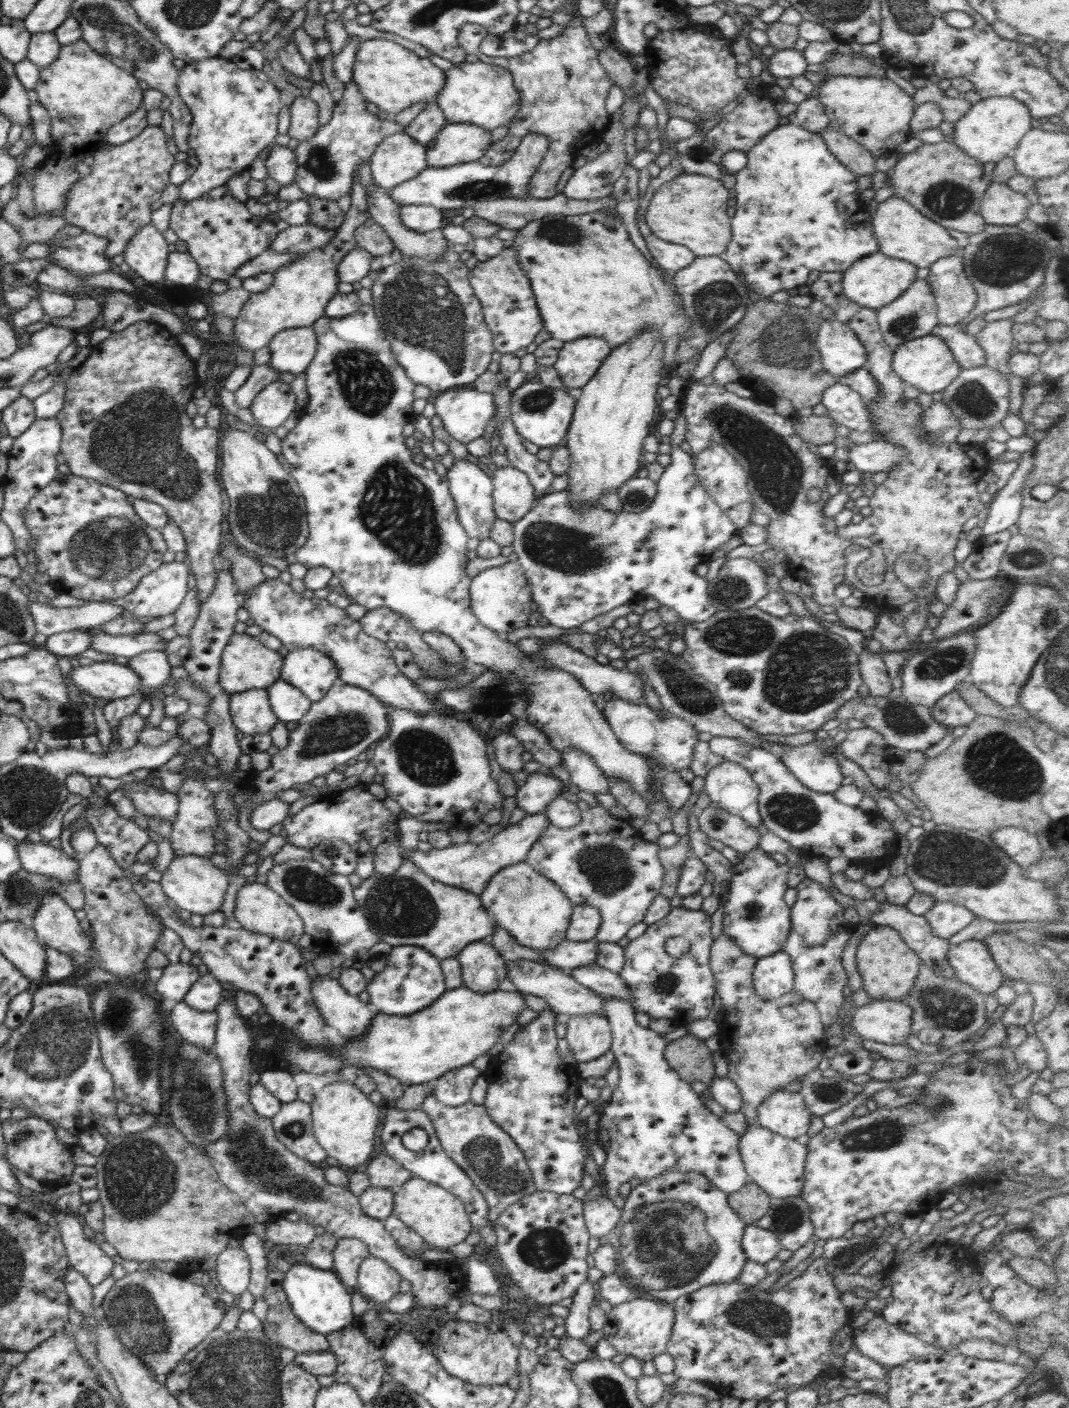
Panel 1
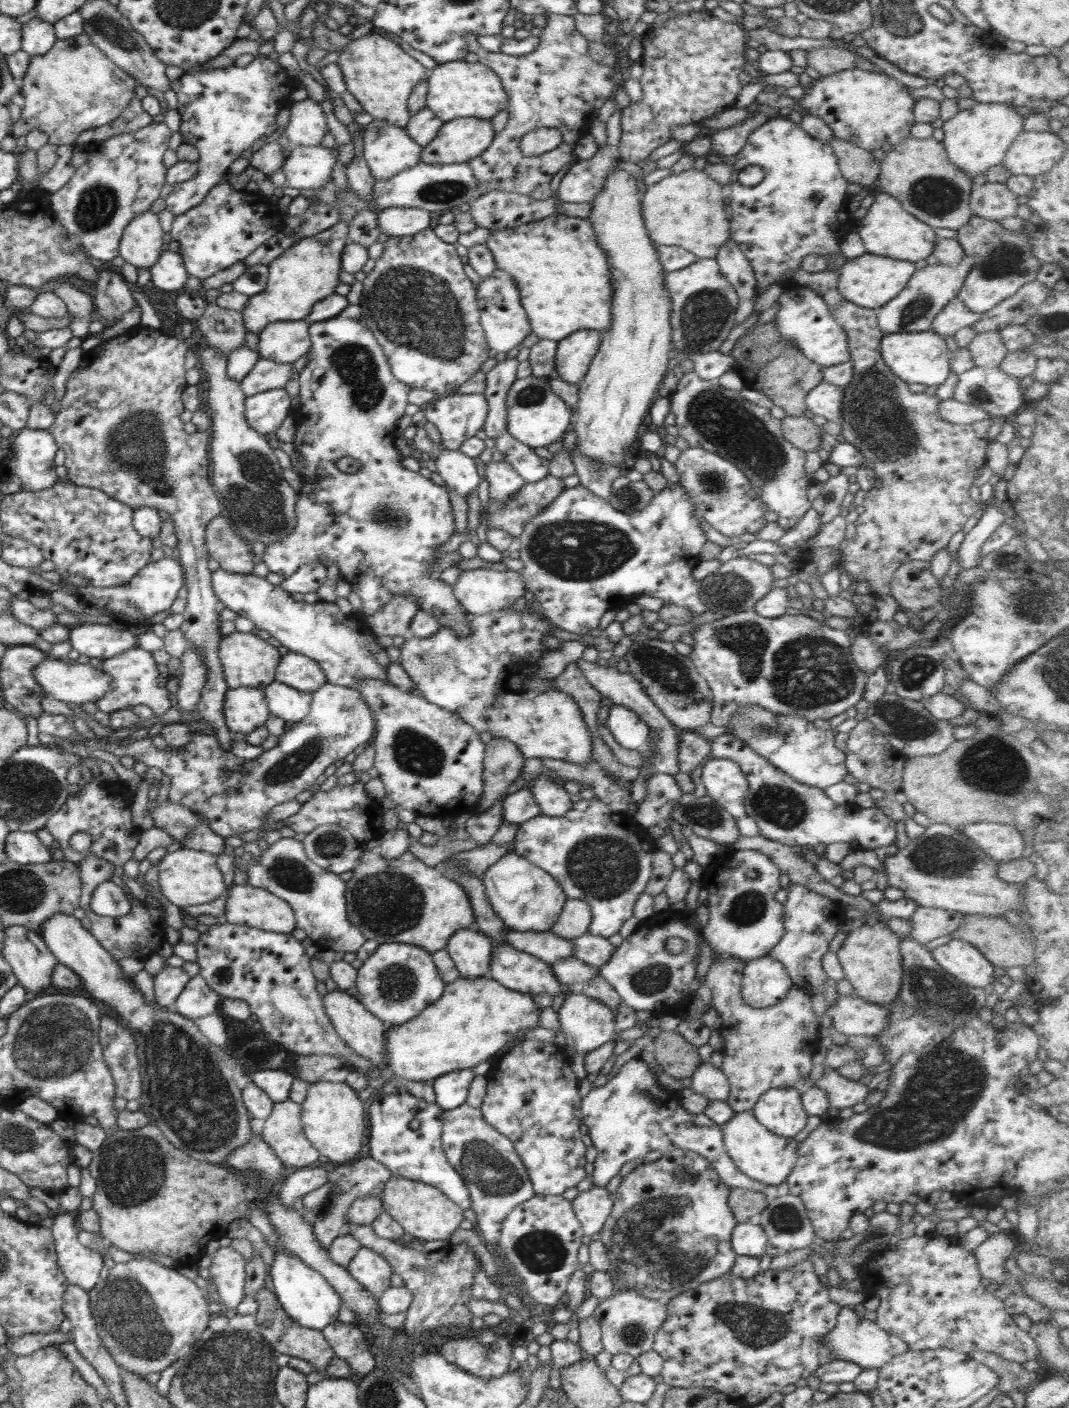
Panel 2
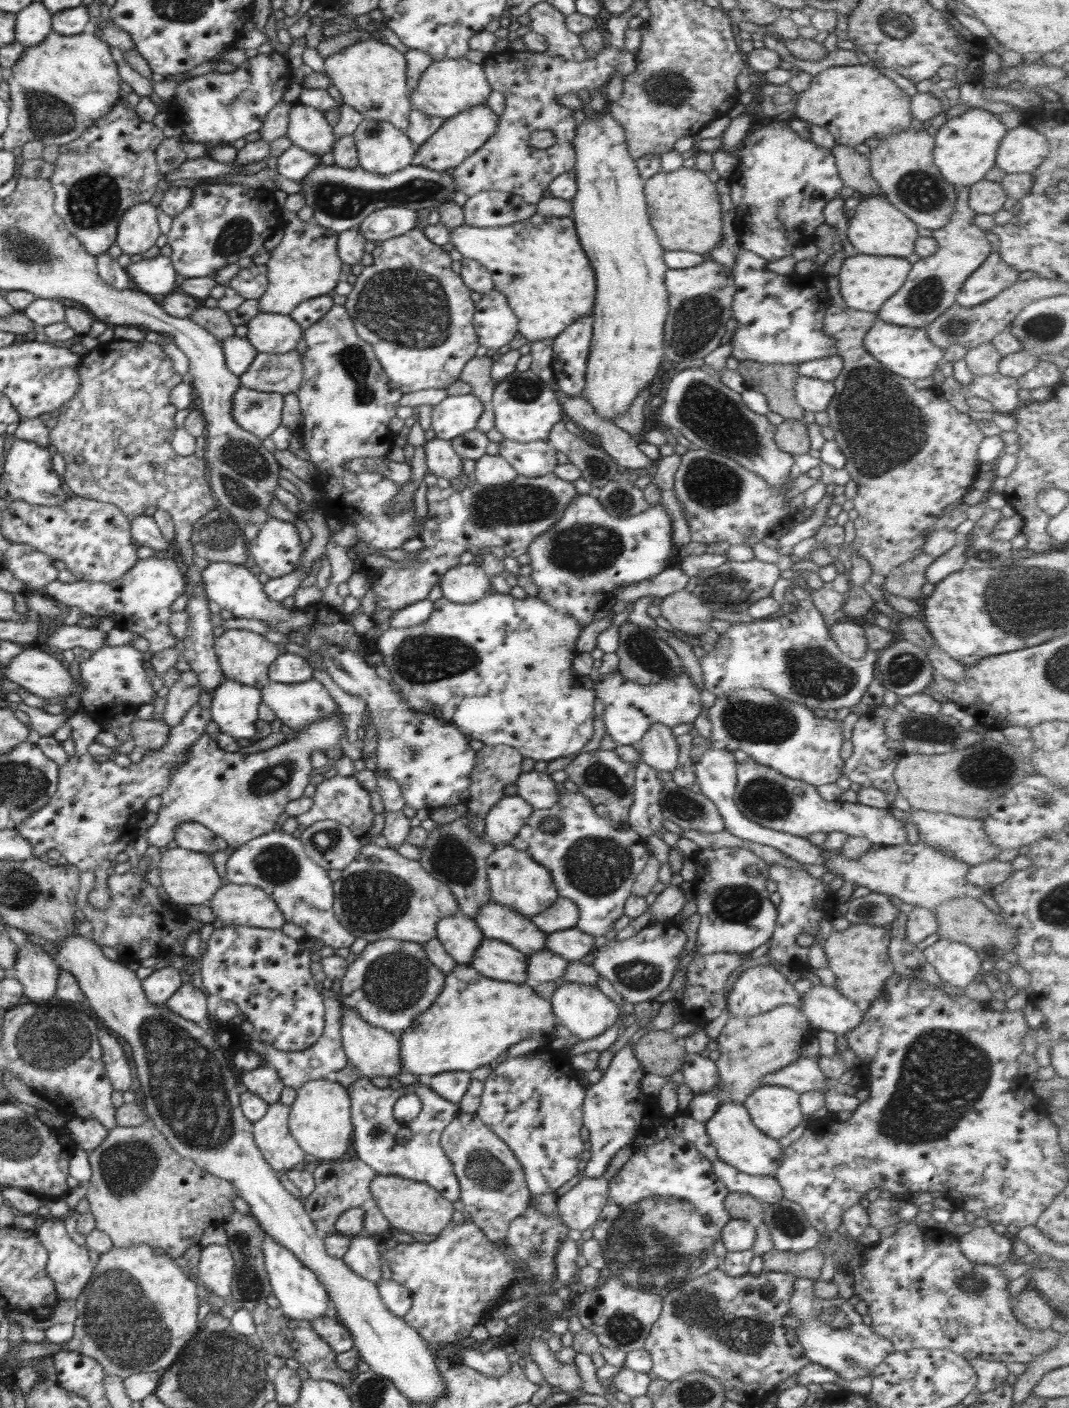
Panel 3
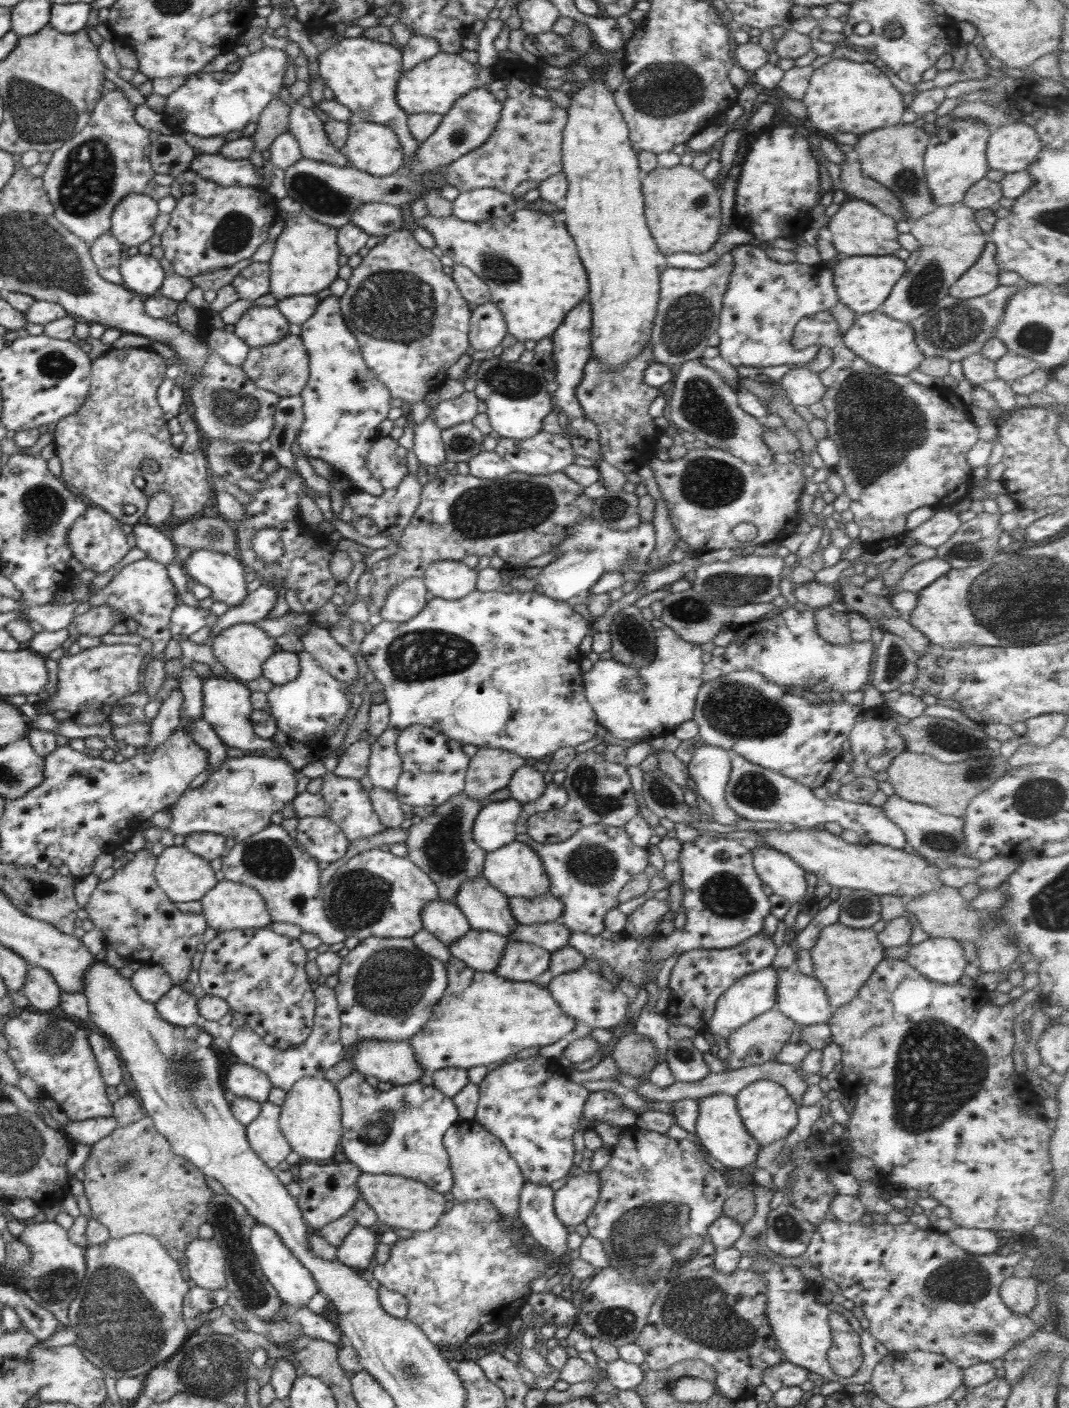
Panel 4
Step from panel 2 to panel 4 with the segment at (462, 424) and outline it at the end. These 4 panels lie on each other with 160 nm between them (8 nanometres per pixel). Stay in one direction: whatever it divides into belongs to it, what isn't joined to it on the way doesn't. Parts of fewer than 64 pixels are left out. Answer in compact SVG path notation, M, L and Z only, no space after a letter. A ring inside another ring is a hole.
M466 390L457 398L439 401L432 410L434 422L440 430L472 422L478 414L478 401L474 391Z

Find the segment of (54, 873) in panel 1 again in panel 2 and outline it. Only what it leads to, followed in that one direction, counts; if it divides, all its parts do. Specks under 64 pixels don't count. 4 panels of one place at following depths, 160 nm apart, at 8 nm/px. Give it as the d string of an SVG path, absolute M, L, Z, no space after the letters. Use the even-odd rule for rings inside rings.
M9 831L5 840L8 861L44 864L53 861L52 847L46 847L34 832Z

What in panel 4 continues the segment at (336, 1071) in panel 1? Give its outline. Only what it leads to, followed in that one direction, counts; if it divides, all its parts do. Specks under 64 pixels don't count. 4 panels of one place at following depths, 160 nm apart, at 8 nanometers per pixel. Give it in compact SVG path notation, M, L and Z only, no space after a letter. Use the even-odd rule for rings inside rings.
M456 957L448 960L448 981L442 998L433 1007L430 1020L407 1042L412 1047L417 1063L425 1071L446 1067L461 1068L465 1071L472 1066L502 1064L510 1054L516 1054L530 1046L548 1046L572 1034L576 1019L566 1018L565 1012L554 1000L548 988L540 987L533 981L510 981L493 972L477 971Z

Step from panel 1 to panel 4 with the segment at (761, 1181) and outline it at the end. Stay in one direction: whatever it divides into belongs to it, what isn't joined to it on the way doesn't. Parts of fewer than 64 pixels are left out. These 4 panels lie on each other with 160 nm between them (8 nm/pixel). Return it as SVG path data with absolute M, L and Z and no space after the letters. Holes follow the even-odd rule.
M714 1094L698 1099L698 1105L700 1110L695 1124L695 1134L700 1139L700 1143L706 1147L708 1155L731 1169L738 1170L748 1165L753 1166L757 1161L758 1151L763 1146L746 1131L746 1126L738 1113L736 1098L726 1094Z

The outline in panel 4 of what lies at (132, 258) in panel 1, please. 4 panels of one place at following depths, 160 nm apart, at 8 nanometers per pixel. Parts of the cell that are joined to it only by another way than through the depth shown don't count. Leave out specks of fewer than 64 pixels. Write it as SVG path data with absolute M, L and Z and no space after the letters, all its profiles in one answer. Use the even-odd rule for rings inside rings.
M132 194L126 196L124 200L120 200L117 207L113 208L110 233L122 246L140 246L154 234L152 225L159 213L156 200L153 200L149 195Z

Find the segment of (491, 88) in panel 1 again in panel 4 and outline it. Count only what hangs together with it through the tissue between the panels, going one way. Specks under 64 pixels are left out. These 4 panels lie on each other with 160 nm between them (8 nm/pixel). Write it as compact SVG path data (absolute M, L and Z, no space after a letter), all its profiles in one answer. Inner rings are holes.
M438 52L432 58L416 63L416 66L404 70L396 87L398 106L406 115L414 113L438 113L446 115L460 96L473 88L483 86L478 82L475 65L460 57L459 53Z

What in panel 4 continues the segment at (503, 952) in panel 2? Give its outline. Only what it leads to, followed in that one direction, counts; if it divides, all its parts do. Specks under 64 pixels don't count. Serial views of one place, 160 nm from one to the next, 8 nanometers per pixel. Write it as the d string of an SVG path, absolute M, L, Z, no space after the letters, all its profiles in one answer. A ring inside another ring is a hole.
M470 929L447 947L451 956L462 960L466 966L477 971L493 972L508 941L507 936L489 930Z

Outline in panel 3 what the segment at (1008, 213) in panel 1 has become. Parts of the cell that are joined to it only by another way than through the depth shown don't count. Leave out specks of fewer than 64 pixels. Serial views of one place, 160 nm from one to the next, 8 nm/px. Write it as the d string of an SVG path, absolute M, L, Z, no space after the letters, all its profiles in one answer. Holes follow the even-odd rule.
M982 180L981 182L972 184L970 192L968 192L968 207L975 214L993 215L995 212L1002 210L1004 203L1008 199L1008 195L1000 183Z

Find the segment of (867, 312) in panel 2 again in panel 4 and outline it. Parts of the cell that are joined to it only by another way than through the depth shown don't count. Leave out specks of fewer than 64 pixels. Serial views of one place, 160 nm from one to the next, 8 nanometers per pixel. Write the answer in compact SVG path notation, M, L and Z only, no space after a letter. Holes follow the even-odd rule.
M830 311L817 312L816 314L807 316L799 320L792 332L792 346L796 350L801 350L807 348L808 346L820 345L828 347L833 356L832 364L829 367L818 369L817 373L822 381L822 384L826 387L826 394L821 400L821 404L827 410L828 415L825 417L825 425L827 426L827 437L833 440L838 447L838 452L840 455L839 463L834 466L834 470L842 478L846 494L850 498L849 509L854 515L853 520L859 523L861 542L863 544L901 544L906 542L904 534L908 532L906 528L906 516L920 508L921 506L930 506L932 508L936 507L952 507L958 503L962 498L968 496L972 488L972 476L971 472L974 469L967 463L967 452L979 441L977 425L971 418L968 405L953 392L952 389L940 384L938 386L925 386L918 384L918 382L911 380L910 377L906 375L890 374L889 372L884 372L880 370L877 366L866 362L863 358L856 356L854 352L848 348L843 341L843 334L838 333L838 323L832 317Z

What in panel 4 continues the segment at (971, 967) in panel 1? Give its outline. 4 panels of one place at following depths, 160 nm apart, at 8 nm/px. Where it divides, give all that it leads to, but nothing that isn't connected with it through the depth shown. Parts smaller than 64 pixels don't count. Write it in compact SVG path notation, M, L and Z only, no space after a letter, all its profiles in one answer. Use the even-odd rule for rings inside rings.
M930 936L913 944L905 961L930 980L954 984L960 977L972 972L962 945L956 939Z

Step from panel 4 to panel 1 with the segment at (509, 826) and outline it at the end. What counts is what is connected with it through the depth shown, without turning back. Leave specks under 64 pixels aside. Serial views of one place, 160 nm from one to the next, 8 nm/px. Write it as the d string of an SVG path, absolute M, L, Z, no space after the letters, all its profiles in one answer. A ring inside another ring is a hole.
M538 771L528 775L525 784L522 784L515 794L516 806L527 814L543 812L548 803L562 795L562 789L568 787L554 775L545 775Z

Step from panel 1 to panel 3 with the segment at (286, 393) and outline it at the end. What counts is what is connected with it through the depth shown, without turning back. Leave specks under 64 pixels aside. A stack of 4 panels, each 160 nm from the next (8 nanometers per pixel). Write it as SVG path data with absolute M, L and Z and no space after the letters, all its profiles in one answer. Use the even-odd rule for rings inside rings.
M240 385L234 392L231 415L240 428L264 440L281 425L284 396L250 390Z

